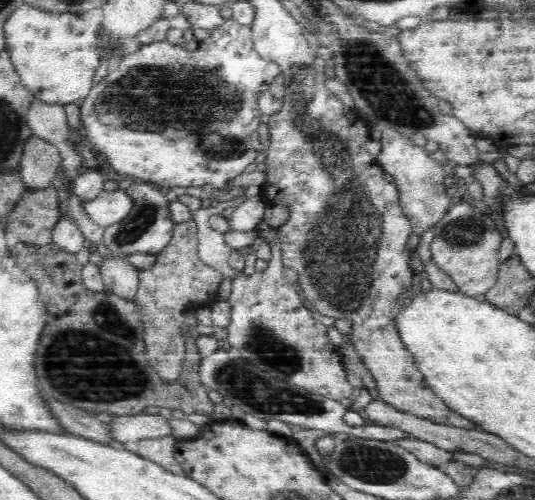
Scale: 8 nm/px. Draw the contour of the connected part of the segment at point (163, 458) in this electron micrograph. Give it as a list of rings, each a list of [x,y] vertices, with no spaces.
[[[172,435],[155,439],[151,438],[137,441],[132,444],[130,449],[137,455],[156,462],[168,472],[183,475],[183,468],[176,461],[174,453],[174,446],[177,441],[178,438]]]

